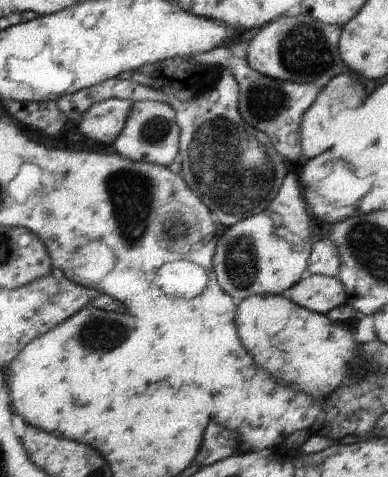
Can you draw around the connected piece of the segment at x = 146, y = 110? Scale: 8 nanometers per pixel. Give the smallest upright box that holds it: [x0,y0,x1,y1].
[111,101,181,167]

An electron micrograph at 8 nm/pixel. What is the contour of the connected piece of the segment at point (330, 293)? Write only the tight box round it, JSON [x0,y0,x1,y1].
[281,274,346,315]

